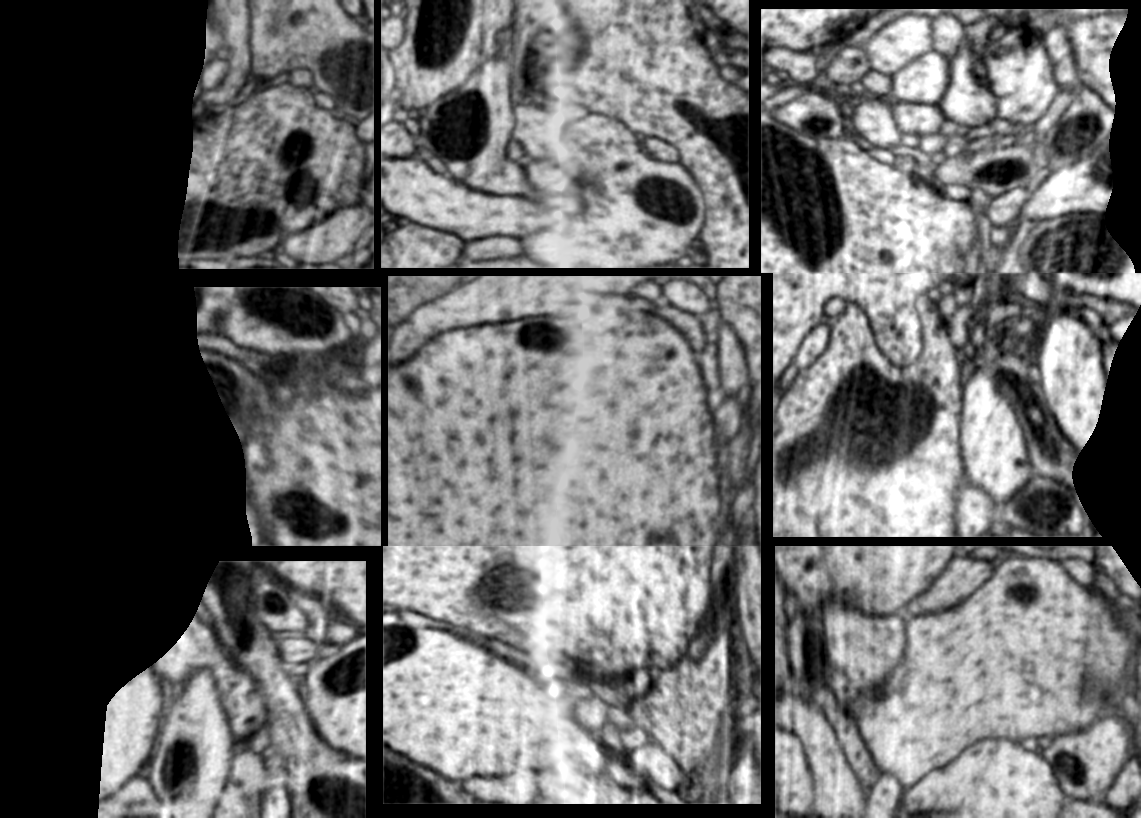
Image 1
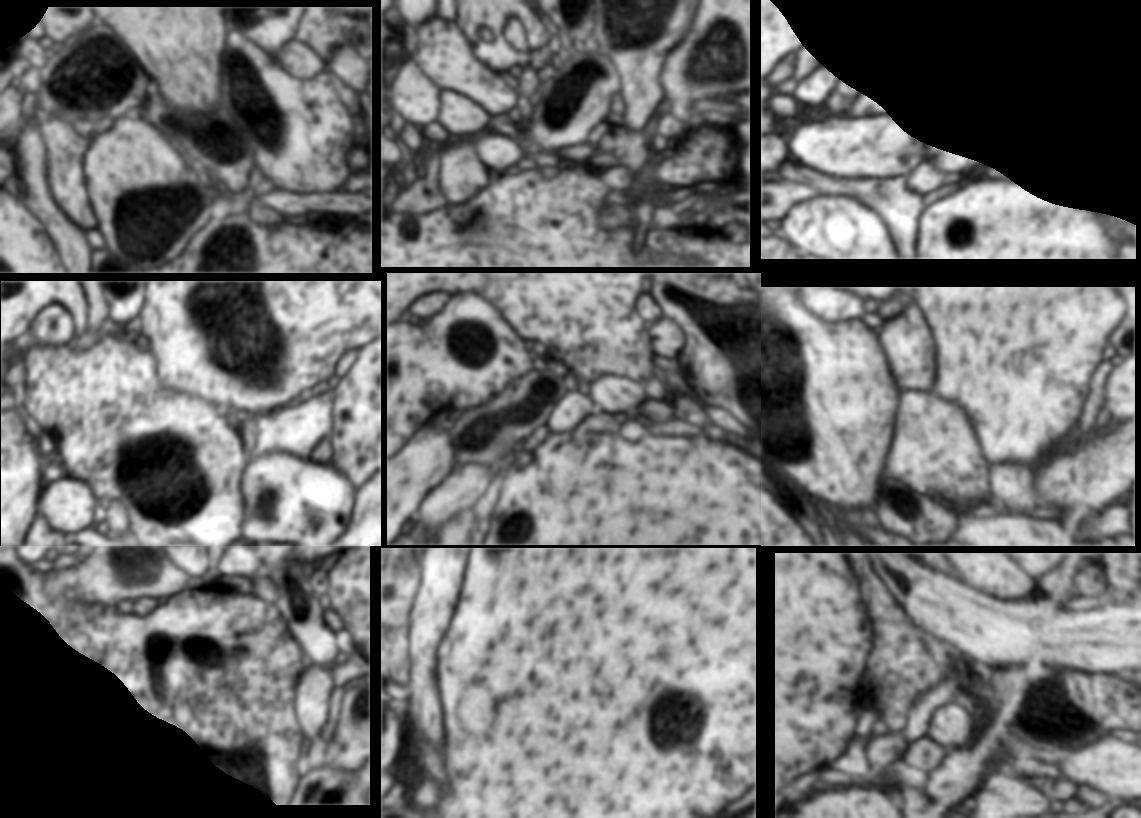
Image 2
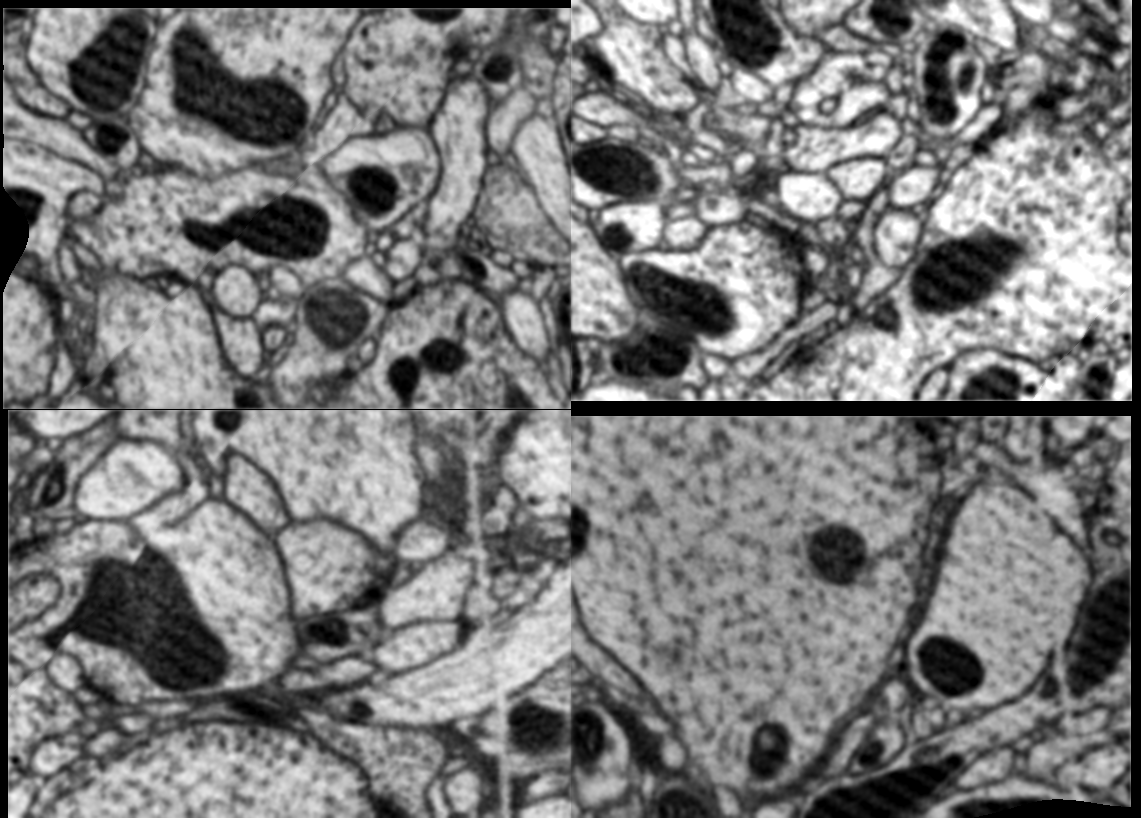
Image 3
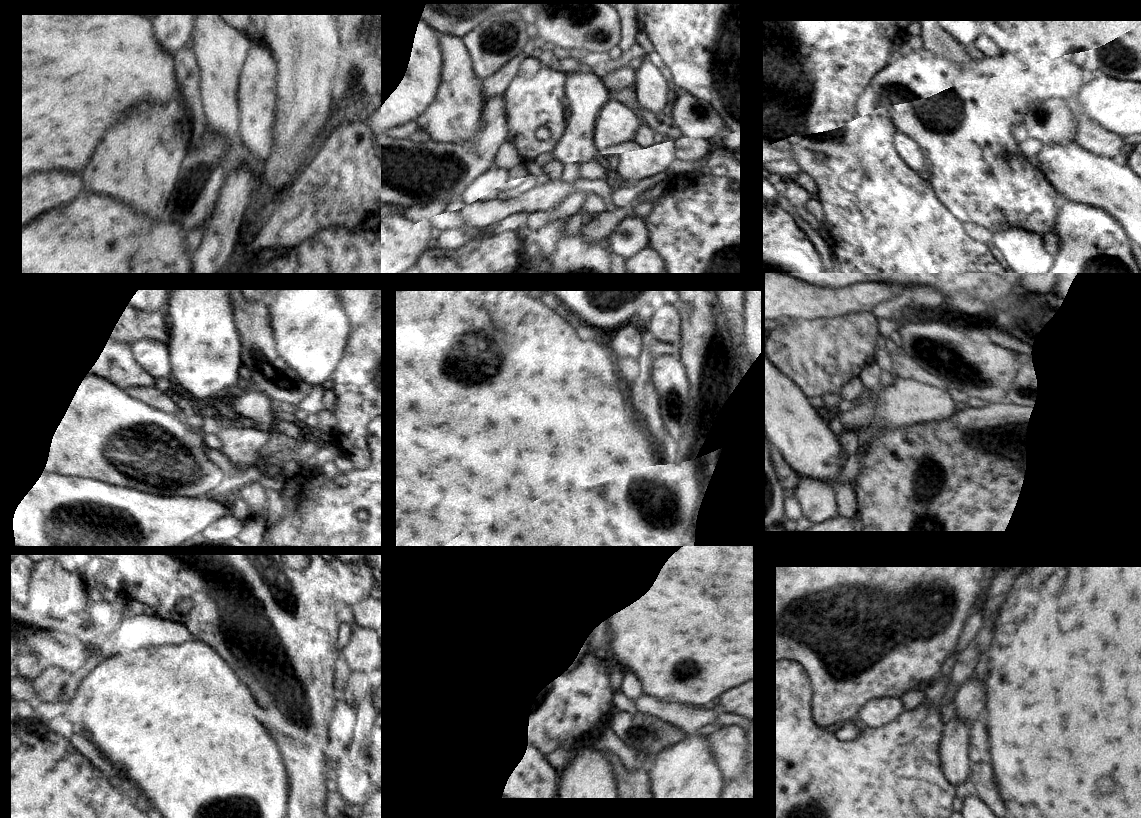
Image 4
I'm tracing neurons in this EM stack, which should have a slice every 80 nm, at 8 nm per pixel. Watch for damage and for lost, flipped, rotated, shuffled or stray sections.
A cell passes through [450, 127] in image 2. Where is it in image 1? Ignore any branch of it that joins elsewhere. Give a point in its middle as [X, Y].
[921, 82]

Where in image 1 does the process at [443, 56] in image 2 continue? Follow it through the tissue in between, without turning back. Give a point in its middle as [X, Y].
[972, 106]

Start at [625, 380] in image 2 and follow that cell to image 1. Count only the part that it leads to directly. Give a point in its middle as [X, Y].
[733, 373]

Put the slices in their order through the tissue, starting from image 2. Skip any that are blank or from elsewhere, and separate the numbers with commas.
2, 3, 4, 1

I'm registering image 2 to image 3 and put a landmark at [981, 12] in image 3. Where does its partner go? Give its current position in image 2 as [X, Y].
[638, 75]

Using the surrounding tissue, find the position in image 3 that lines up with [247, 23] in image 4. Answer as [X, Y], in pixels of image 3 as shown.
[470, 611]

